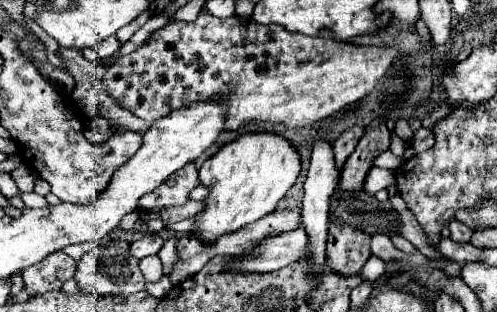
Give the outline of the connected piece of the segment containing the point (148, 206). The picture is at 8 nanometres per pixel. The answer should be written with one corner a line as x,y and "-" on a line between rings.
190,163
188,167
176,171
176,175
170,175
170,179
166,179
156,191
152,191
144,199
140,199
140,209
152,211
158,207
182,205
188,201
188,195
196,185
200,185
198,171
196,171
194,163

